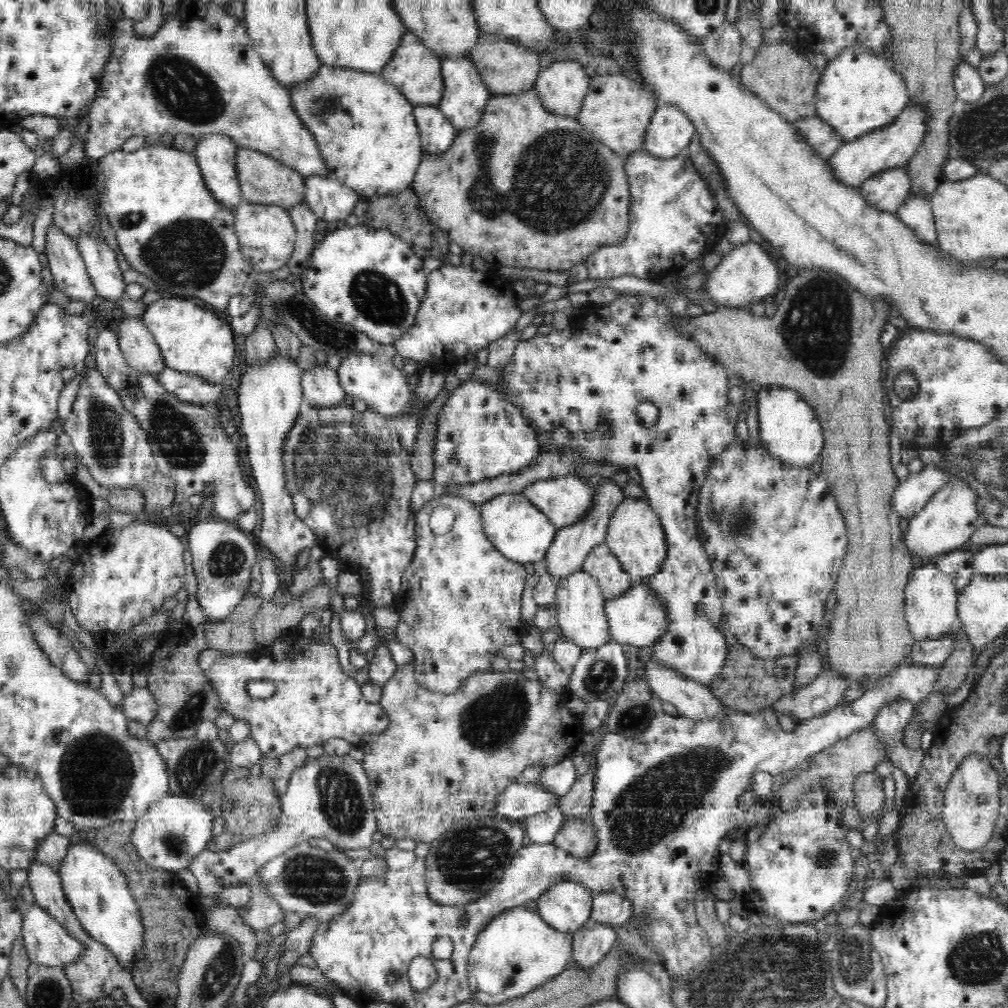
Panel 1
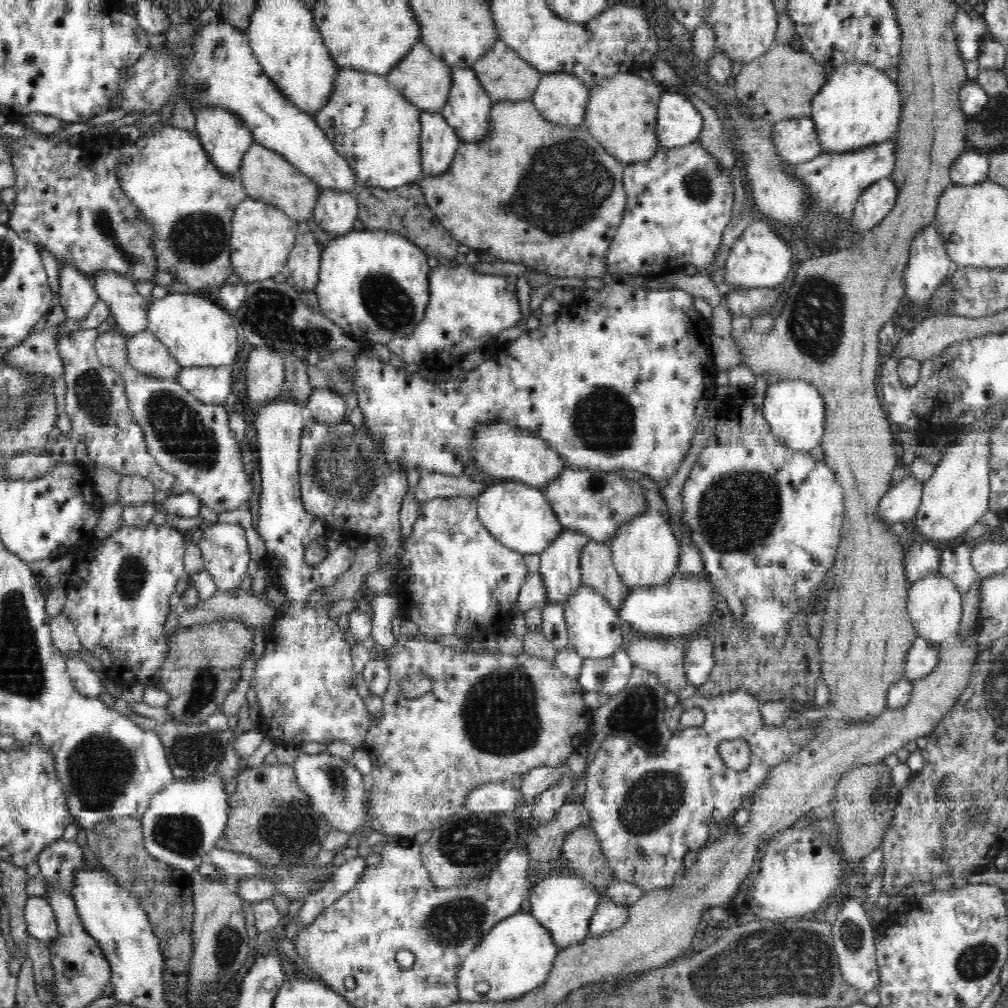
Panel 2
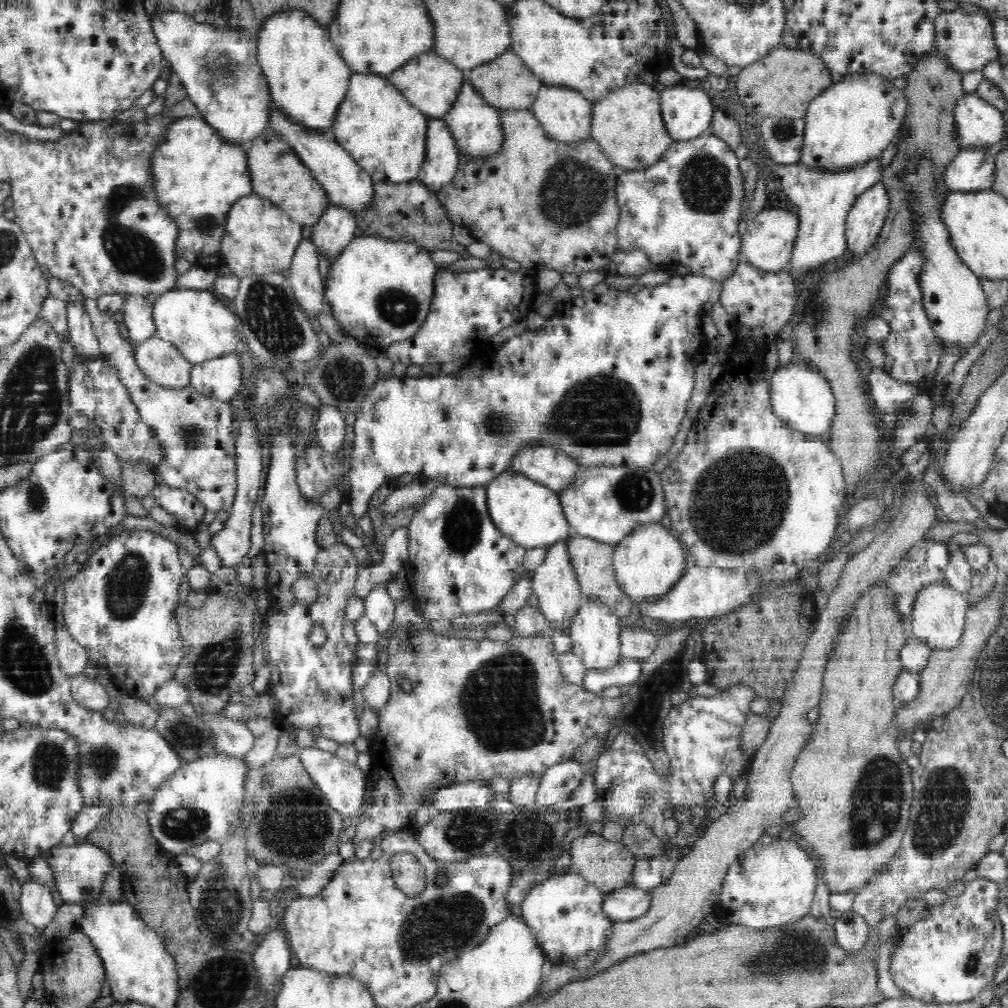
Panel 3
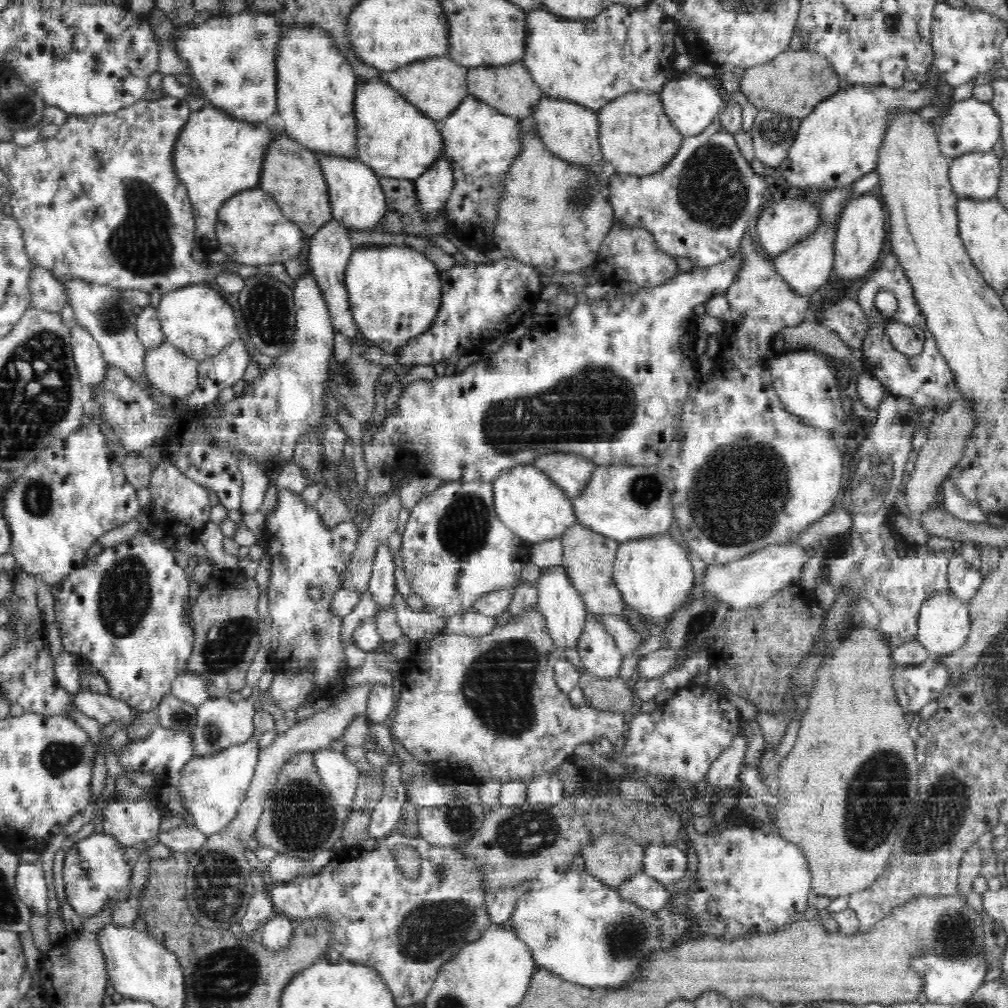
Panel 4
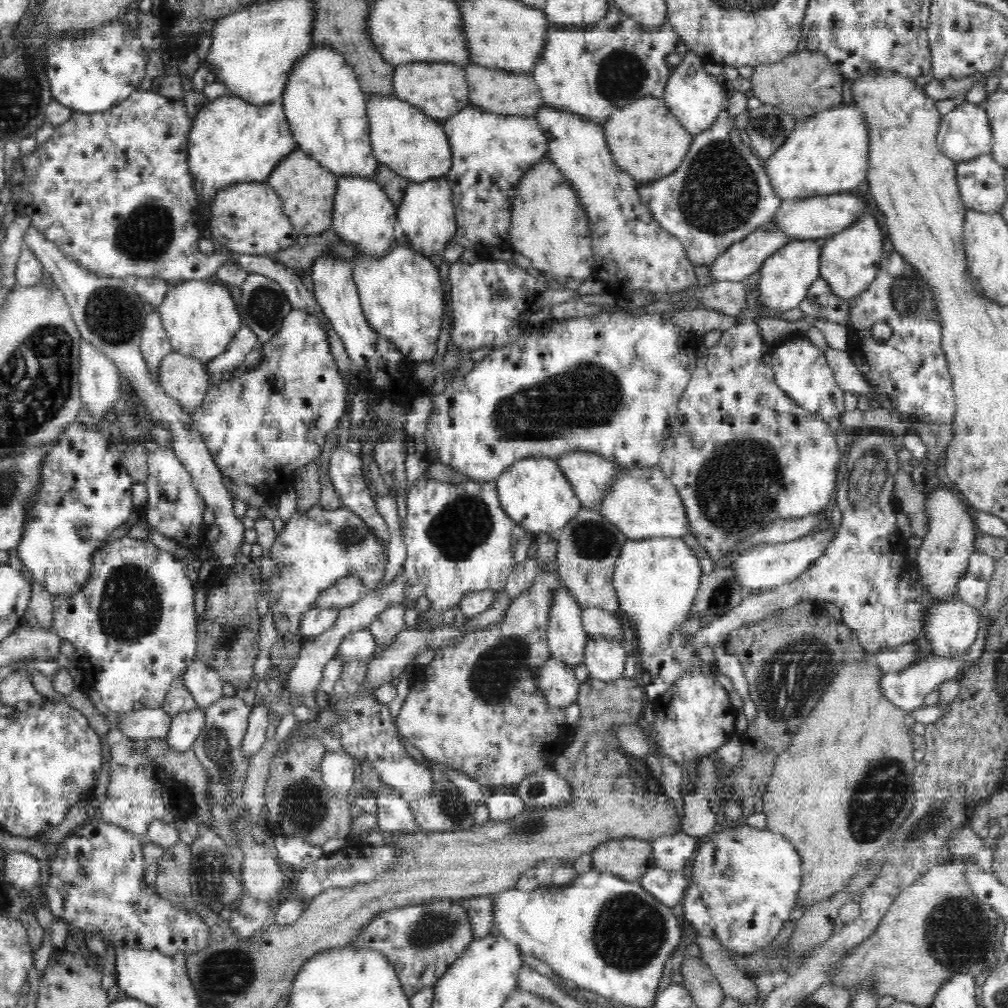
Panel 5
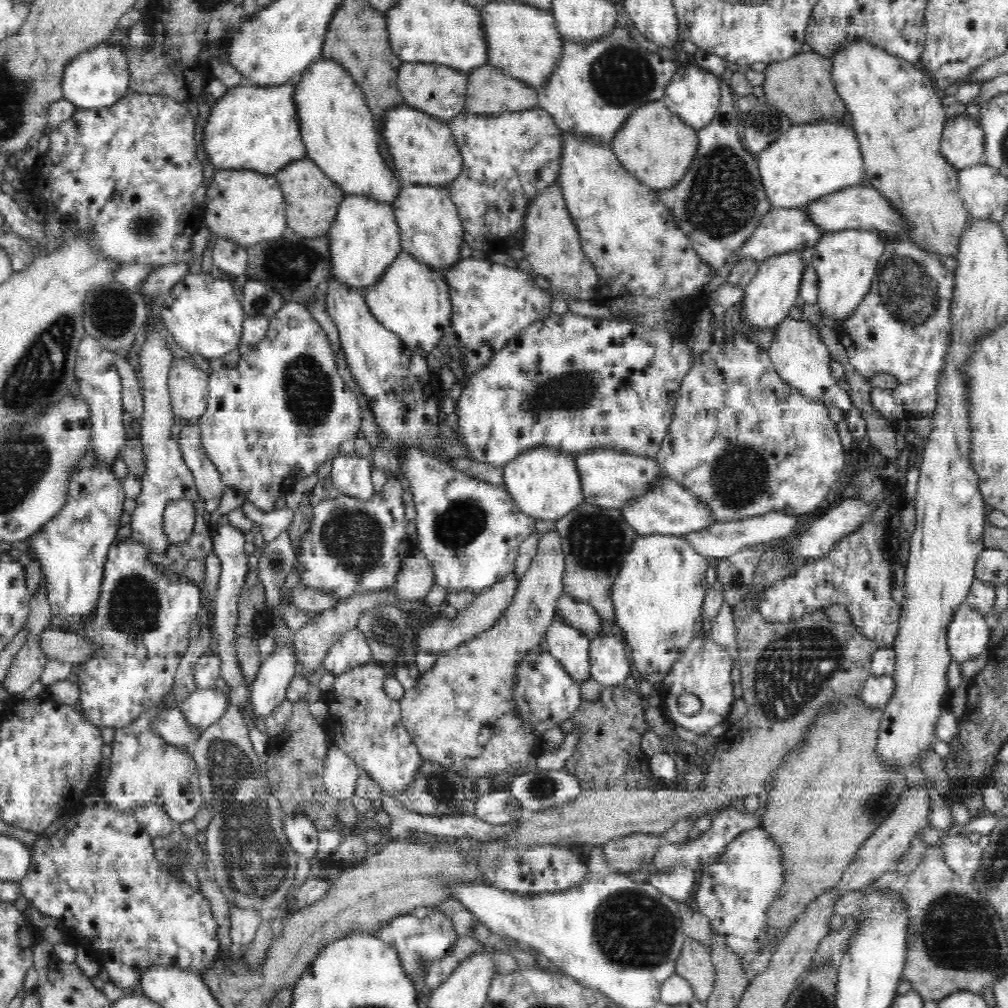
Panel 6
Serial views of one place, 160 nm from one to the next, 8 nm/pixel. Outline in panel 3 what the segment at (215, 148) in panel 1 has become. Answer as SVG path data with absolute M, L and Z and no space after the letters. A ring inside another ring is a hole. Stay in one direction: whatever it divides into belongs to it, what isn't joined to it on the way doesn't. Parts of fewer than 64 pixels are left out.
M164 11L152 15L151 27L160 45L163 56L171 66L172 72L180 76L187 97L202 114L203 119L231 144L249 145L267 128L270 106L273 106L267 77L264 76L258 61L257 33L243 31L235 25L213 27L212 22L197 22L193 16L181 12Z

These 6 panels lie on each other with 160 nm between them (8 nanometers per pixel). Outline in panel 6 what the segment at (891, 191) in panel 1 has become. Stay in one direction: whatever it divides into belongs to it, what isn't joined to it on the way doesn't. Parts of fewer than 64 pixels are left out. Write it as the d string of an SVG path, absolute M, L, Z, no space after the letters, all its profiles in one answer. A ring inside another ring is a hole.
M844 229L834 230L834 232L823 233L818 242L812 247L812 262L816 274L817 281L817 308L824 318L833 320L836 323L842 323L849 317L852 317L859 305L868 294L872 282L877 273L877 264L879 258L884 254L886 244L885 235L878 231L869 231L868 229Z

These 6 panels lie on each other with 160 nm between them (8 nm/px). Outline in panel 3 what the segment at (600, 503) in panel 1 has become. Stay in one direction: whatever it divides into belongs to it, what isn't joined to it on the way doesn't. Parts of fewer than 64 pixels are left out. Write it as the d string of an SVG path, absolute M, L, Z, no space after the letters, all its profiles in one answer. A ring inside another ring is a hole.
M562 539L548 546L542 564L532 572L533 595L538 599L538 609L548 620L551 628L570 628L571 620L584 601L581 585L576 580L572 561L568 558L568 540Z

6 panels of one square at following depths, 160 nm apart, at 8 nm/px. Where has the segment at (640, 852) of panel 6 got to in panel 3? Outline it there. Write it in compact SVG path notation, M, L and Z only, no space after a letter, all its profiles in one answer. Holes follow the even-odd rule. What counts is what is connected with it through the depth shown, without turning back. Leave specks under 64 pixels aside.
M587 833L575 838L570 844L572 868L583 876L588 884L595 884L605 894L630 884L638 860L620 841L610 841L601 835Z

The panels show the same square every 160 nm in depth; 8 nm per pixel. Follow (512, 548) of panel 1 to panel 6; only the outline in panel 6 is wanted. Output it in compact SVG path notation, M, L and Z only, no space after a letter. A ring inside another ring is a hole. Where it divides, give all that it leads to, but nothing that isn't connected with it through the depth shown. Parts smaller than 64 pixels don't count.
M539 447L521 453L503 468L504 484L519 511L527 513L534 520L560 520L585 500L580 482L579 469L575 463L576 454L559 449Z

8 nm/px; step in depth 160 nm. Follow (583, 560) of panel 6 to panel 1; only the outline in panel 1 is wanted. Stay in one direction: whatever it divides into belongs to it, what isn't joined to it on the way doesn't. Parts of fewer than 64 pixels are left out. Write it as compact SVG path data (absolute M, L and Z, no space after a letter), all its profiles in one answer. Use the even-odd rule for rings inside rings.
M604 542L596 545L592 552L585 558L583 571L592 575L596 579L598 587L602 590L606 600L615 599L617 596L624 595L636 583L618 562L610 547Z

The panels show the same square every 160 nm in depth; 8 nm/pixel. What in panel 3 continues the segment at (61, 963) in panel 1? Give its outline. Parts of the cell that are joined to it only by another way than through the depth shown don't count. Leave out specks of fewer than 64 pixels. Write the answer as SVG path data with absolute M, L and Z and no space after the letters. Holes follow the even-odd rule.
M31 877L22 885L19 905L26 921L36 929L49 926L59 907L52 899L50 888L46 884L32 881Z

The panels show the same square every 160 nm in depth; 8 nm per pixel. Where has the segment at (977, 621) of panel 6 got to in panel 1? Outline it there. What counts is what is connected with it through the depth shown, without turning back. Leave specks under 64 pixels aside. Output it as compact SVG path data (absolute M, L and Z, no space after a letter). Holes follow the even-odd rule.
M917 564L905 589L905 617L916 641L939 639L954 632L958 626L958 596L952 576L942 572L936 564Z

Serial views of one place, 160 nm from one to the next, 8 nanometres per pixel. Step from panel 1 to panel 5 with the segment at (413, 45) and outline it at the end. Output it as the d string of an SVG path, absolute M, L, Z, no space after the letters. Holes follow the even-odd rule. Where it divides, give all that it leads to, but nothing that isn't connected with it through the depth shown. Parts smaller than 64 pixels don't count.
M408 63L395 67L393 72L393 94L399 100L408 102L429 117L443 121L458 111L469 107L469 90L465 76L465 67L456 63Z

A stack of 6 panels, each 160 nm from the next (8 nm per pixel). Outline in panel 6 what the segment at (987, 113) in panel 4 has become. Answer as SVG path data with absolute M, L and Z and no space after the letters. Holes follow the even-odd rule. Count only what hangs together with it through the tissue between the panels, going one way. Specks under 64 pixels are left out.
M963 114L946 121L940 152L958 170L984 162L984 131L977 119Z

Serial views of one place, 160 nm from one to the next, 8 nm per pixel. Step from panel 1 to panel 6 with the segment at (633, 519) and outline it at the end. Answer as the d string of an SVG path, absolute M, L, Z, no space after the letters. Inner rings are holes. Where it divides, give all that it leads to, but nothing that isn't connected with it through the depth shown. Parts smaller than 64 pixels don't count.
M652 534L636 537L628 551L623 567L615 576L611 599L614 605L614 620L616 630L624 642L632 650L633 666L640 672L640 678L656 686L663 684L664 679L674 662L680 660L680 656L686 647L701 632L703 618L703 602L709 585L706 582L706 570L710 559L703 557L684 536L670 534Z

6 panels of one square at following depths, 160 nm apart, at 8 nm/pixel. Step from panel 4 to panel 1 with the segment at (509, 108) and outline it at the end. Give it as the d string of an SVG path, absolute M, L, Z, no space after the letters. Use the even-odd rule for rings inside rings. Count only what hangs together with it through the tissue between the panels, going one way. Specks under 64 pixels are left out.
M481 32L478 43L470 48L468 57L477 68L482 82L488 87L492 96L518 95L535 88L535 82L540 72L540 53L534 47L512 44L498 35Z

